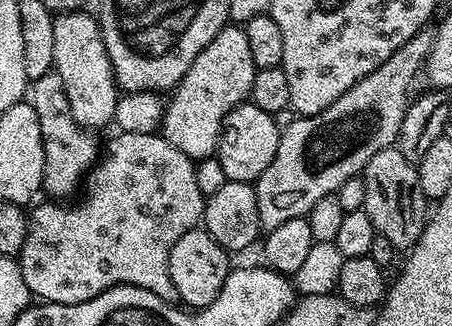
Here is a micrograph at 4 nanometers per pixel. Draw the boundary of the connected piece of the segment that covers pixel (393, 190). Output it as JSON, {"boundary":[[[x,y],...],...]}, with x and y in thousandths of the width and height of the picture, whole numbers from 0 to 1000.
{"boundary":[[[876,445],[847,454],[821,479],[803,525],[808,549],[808,629],[803,635],[836,718],[856,727],[881,770],[896,773],[927,736],[945,678],[945,610],[927,577],[927,540],[916,500],[878,460]]]}

